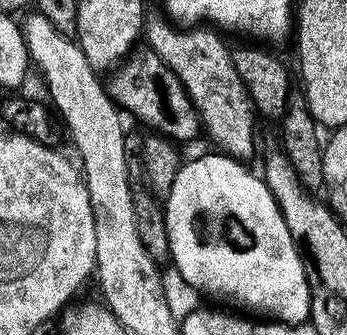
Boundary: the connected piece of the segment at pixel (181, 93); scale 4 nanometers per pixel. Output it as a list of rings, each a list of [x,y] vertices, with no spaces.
[[[138,46],[109,73],[108,91],[123,113],[131,112],[151,133],[174,142],[199,139],[202,120],[180,78],[169,69],[150,47]]]

